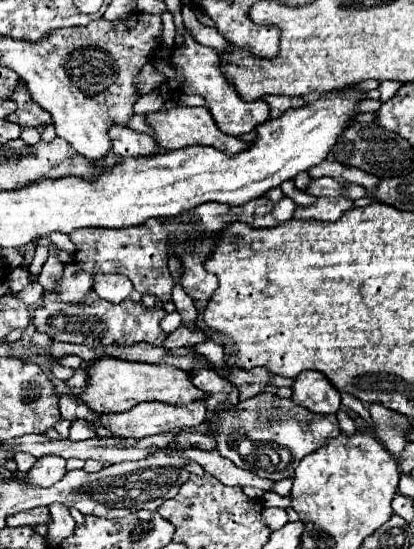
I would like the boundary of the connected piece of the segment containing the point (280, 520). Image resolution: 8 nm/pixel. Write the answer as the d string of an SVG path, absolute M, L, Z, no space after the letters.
M266 507L266 509L262 509L262 521L264 521L272 531L276 531L276 529L280 529L280 527L284 527L284 525L288 523L288 515L286 515L284 509Z

